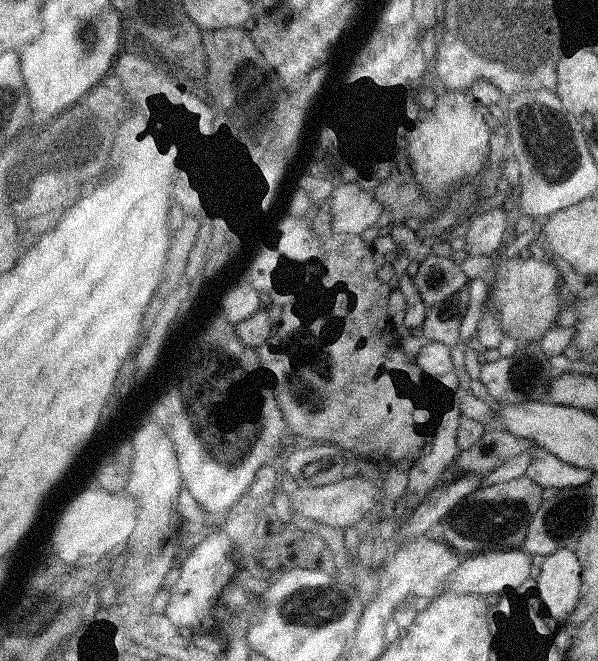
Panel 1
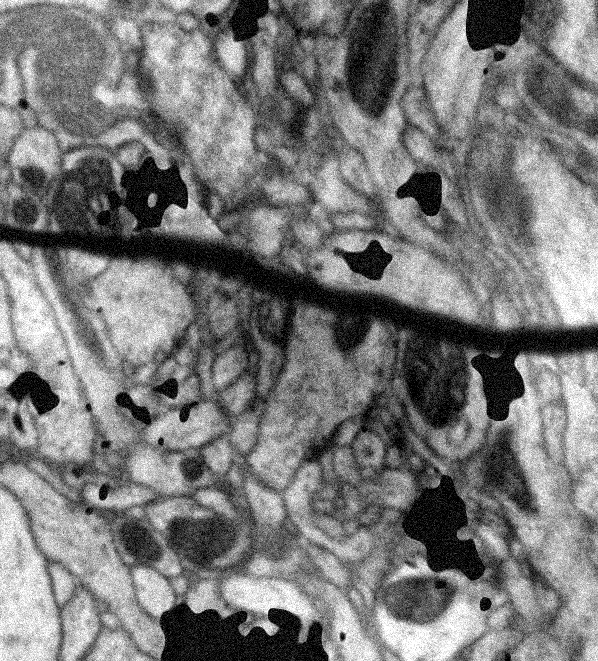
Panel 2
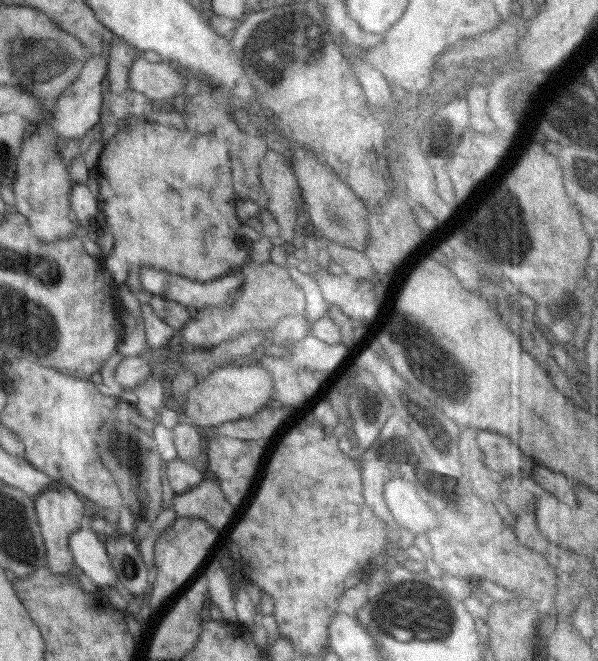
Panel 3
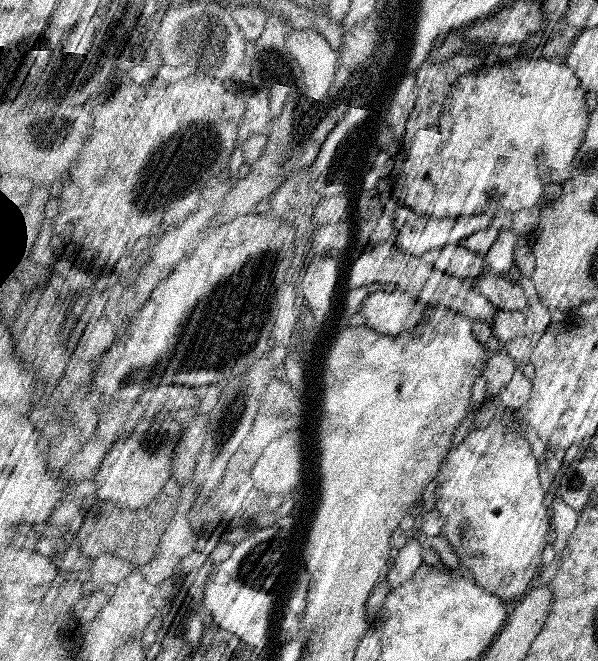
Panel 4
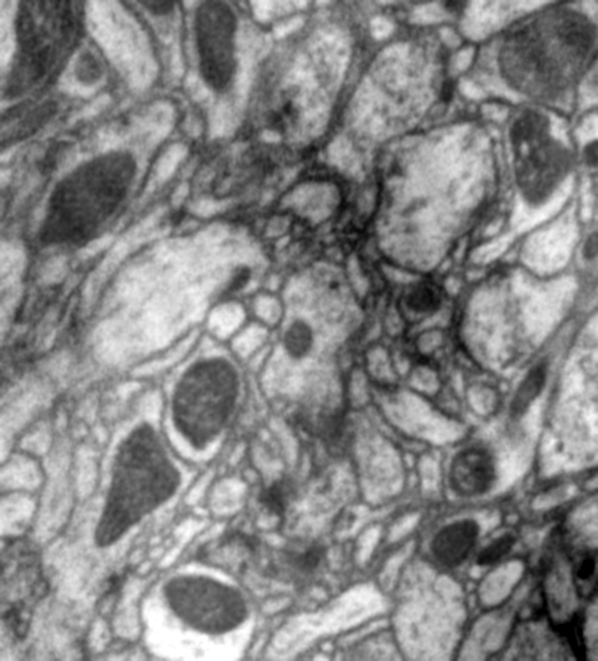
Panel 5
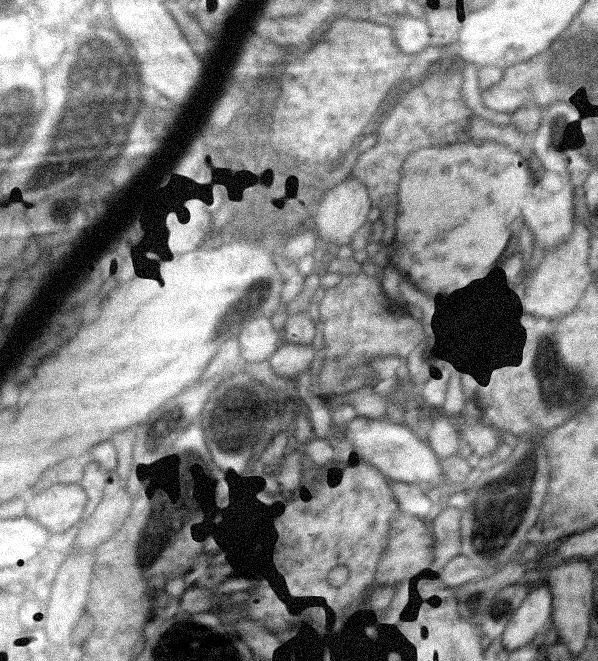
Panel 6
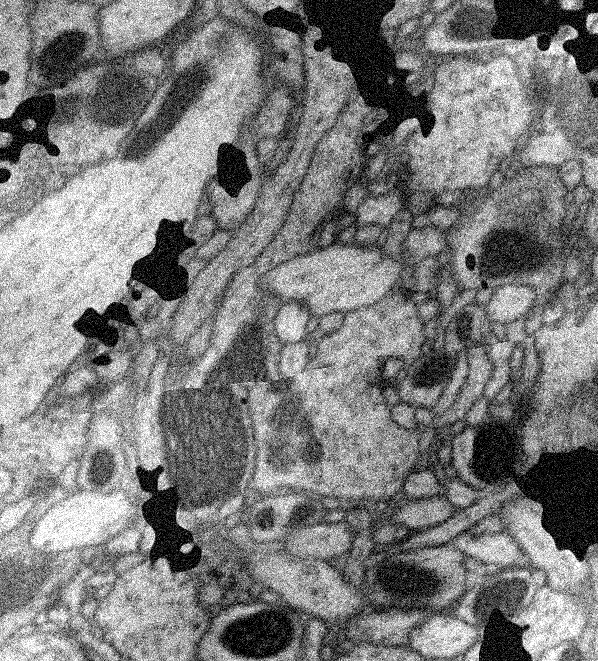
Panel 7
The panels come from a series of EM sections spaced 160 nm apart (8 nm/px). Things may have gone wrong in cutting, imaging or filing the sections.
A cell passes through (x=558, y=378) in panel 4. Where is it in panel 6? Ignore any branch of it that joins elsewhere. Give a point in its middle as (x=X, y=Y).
(x=587, y=457)

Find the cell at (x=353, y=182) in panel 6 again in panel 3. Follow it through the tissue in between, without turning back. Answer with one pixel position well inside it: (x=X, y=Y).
(x=276, y=178)

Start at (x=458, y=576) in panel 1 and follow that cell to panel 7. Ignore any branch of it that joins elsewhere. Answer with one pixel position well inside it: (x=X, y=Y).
(x=443, y=637)

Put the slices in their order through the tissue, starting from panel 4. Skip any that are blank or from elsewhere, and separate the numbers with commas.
4, 3, 6, 5, 2, 1, 7

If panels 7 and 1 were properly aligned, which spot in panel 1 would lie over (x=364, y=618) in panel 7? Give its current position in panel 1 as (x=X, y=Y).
(x=433, y=563)

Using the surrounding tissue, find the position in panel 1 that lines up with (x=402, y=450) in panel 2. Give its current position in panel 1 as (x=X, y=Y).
(x=277, y=467)

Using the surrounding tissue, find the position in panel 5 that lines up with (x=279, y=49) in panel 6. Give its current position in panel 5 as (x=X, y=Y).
(x=265, y=41)

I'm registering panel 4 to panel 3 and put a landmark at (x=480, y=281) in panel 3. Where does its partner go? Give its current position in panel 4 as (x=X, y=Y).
(x=171, y=240)

